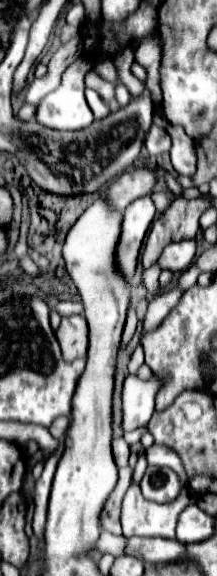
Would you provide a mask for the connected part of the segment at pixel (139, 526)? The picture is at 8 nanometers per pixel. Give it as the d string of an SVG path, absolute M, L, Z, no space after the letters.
M131 484L123 498L123 510L121 510L123 536L175 538L177 516L181 514L187 502L189 504L197 502L197 496L189 492L189 488L183 488L183 494L179 494L179 498L173 500L171 504L157 504L145 500L141 496L139 486Z

